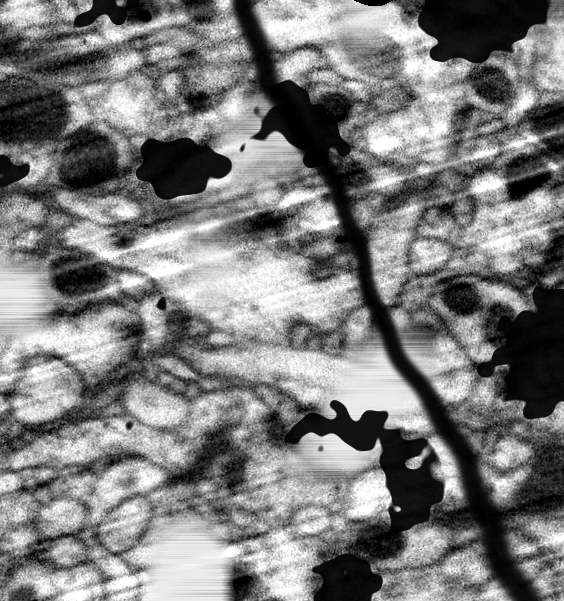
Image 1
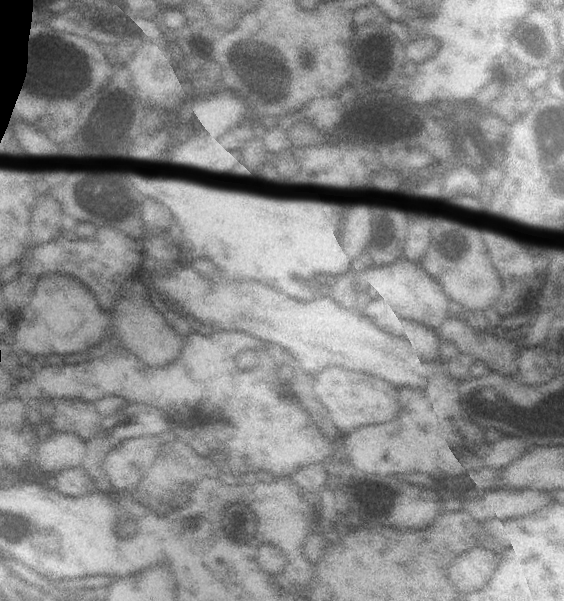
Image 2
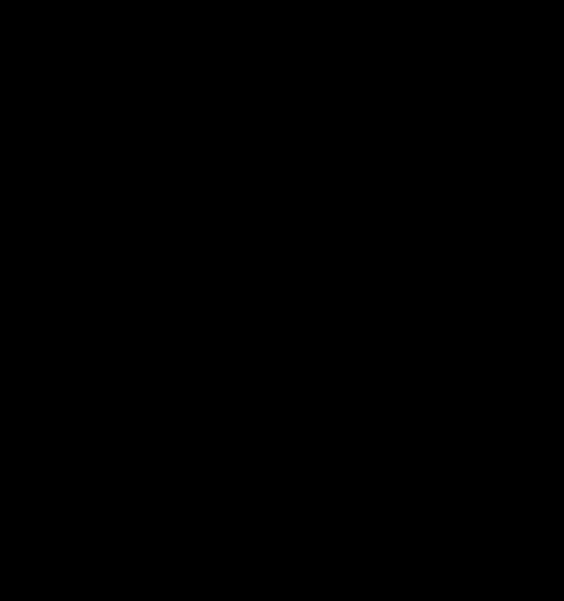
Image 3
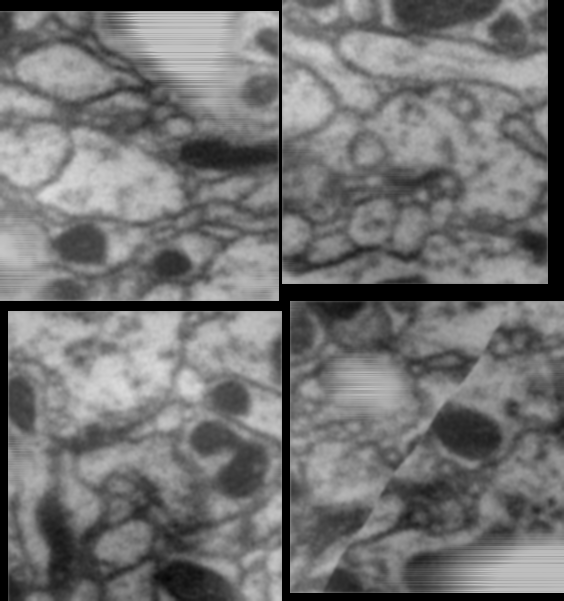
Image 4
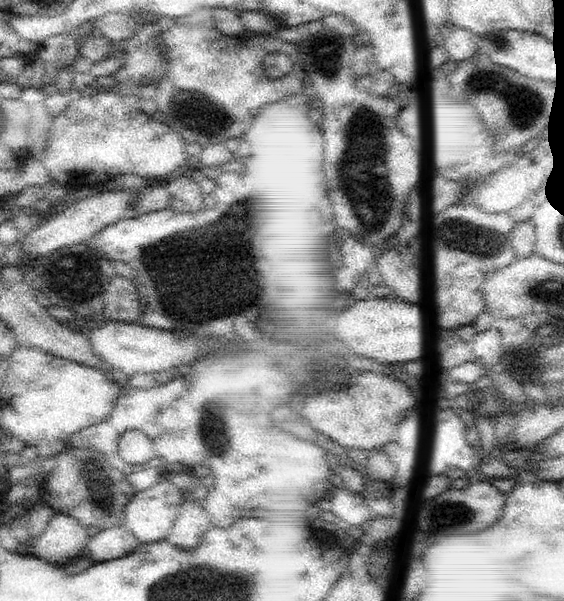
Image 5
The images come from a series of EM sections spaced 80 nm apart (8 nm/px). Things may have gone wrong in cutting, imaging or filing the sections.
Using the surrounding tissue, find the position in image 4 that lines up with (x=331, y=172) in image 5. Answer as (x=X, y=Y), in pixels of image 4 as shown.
(x=22, y=513)

